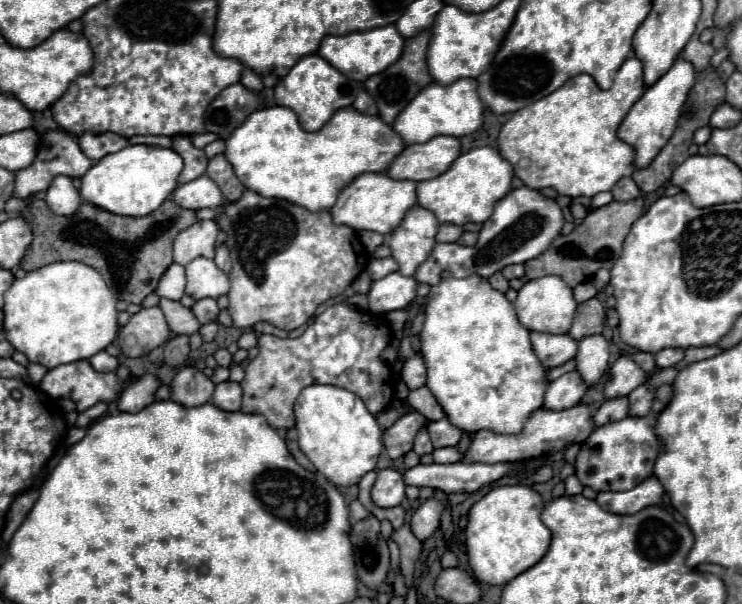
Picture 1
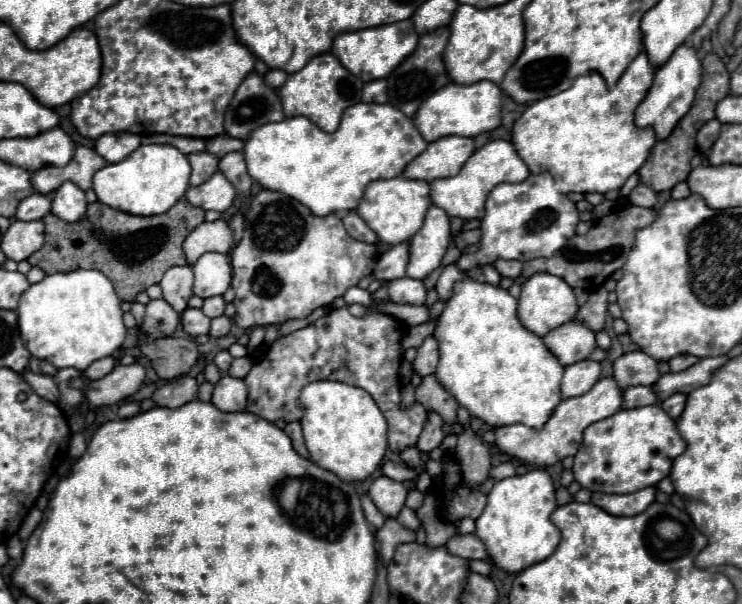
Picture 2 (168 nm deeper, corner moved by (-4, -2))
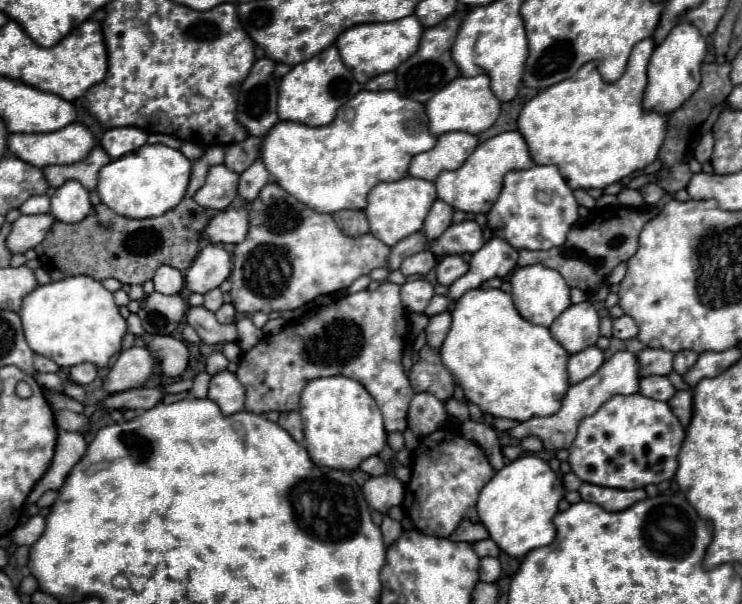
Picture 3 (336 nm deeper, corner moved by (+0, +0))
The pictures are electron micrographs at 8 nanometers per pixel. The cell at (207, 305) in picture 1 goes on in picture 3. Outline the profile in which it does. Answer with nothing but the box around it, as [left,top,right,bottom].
[205,288,223,312]

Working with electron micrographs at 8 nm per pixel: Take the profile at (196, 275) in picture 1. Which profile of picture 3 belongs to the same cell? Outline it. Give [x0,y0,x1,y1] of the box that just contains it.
[185,244,231,294]

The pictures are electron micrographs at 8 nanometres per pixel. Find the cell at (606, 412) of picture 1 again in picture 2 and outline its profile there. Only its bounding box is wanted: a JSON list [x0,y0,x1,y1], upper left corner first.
[623,386,657,408]

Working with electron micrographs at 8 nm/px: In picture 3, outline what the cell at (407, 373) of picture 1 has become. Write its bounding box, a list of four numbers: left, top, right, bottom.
[425,312,451,350]

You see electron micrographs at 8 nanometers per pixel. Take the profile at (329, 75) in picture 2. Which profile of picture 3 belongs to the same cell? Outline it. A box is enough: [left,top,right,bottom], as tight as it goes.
[277,46,361,126]

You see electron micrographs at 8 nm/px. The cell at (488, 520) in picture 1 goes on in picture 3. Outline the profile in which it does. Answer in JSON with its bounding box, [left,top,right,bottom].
[477,456,563,558]

